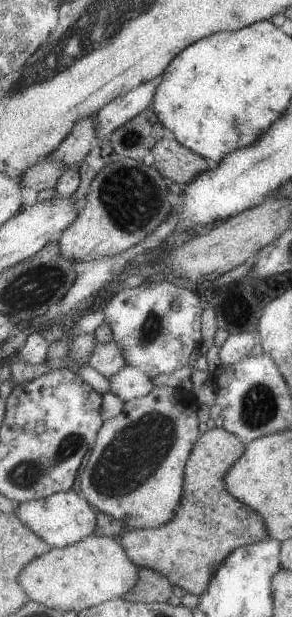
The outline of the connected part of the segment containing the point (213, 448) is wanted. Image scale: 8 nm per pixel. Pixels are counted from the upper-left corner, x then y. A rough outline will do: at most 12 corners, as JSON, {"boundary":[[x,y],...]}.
{"boundary":[[200,436],[178,517],[119,538],[140,569],[201,596],[234,551],[272,539],[225,484],[245,455]]}

